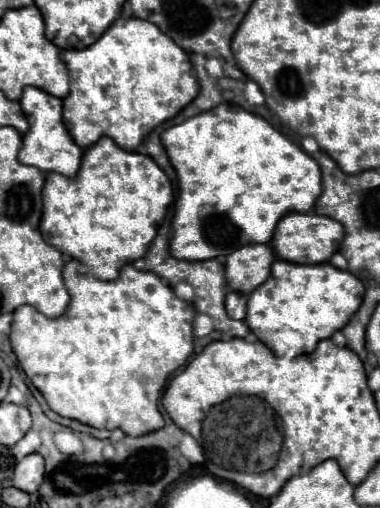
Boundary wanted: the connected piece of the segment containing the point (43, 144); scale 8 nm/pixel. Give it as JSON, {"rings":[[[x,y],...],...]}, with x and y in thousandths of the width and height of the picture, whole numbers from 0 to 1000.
{"rings":[[[68,171],[63,187],[53,195],[53,207],[68,222],[68,234],[79,242],[79,258],[63,266],[63,285],[47,301],[53,321],[100,329],[116,341],[147,337],[174,348],[195,348],[205,341],[211,317],[216,317],[216,293],[184,274],[184,262],[174,258],[163,242],[163,195],[100,175],[100,171]]]}

